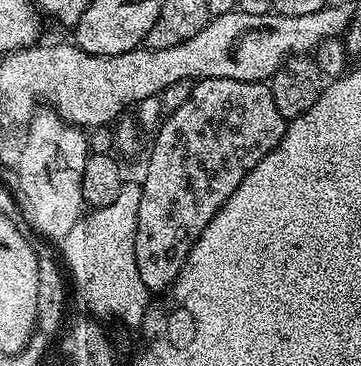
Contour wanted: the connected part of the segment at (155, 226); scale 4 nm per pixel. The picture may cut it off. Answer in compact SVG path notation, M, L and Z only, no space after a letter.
M234 78L195 81L190 98L182 102L178 110L167 113L166 119L168 121L156 132L148 169L140 184L142 202L138 202L138 226L134 234L134 262L138 262L138 274L152 294L163 294L171 288L210 218L214 218L230 194L238 190L242 178L278 146L286 127L267 83Z

